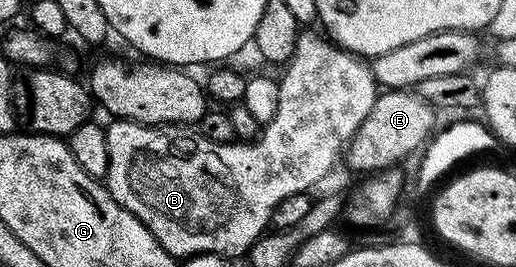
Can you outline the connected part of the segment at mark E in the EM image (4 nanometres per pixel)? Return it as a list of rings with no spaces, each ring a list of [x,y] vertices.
[[[384,90],[379,93],[362,126],[354,134],[354,138],[348,143],[347,148],[342,153],[343,163],[348,163],[348,168],[352,172],[364,172],[360,174],[375,174],[385,170],[395,169],[396,164],[400,164],[411,152],[419,153],[421,149],[429,143],[434,129],[437,127],[437,109],[432,108],[423,98],[416,95],[412,90]]]

